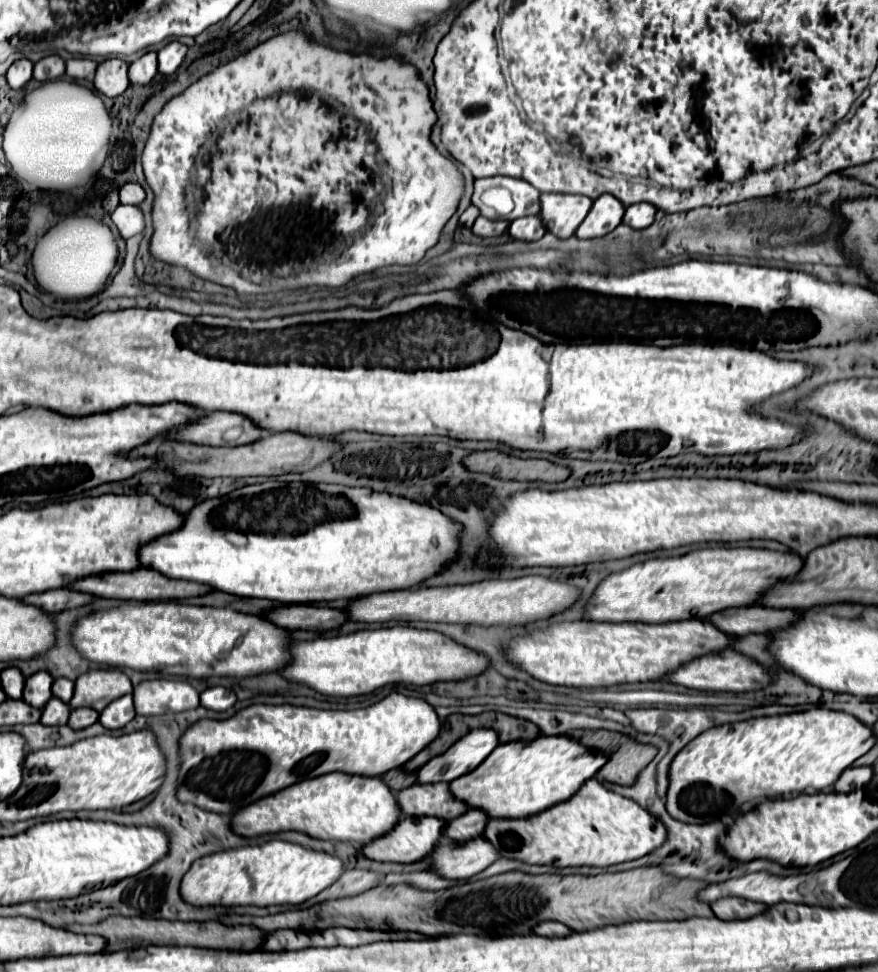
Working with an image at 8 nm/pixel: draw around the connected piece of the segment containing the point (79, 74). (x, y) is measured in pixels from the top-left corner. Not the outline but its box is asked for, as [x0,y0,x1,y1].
[66,59,98,79]

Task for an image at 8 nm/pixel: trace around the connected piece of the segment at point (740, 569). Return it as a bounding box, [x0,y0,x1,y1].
[584,547,802,623]

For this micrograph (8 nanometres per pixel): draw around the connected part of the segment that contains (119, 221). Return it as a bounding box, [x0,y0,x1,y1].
[112,205,146,239]

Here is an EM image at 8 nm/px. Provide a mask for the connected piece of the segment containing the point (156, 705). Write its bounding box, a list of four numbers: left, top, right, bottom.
[134,679,198,715]

